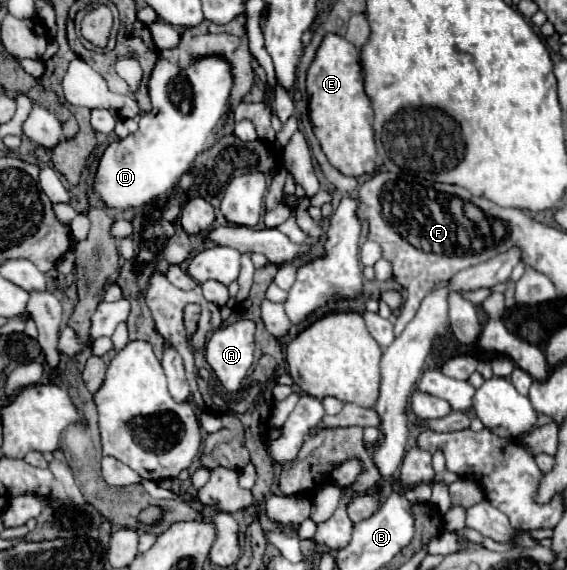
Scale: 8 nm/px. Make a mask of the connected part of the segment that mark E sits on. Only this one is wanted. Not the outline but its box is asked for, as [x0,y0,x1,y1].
[306,35,376,175]

